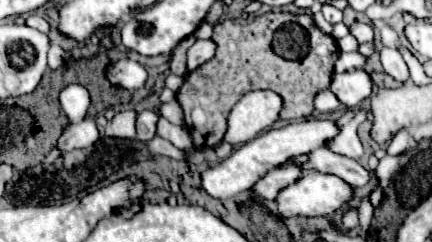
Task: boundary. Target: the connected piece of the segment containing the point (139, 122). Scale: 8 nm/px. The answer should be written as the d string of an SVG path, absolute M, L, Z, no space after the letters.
M142 110L136 116L136 132L140 140L152 140L156 136L156 120L158 115L152 110Z

